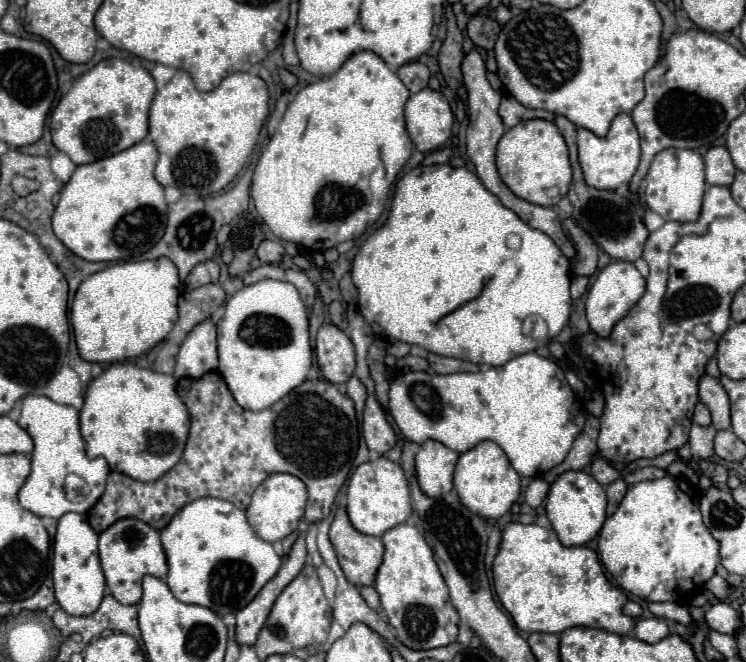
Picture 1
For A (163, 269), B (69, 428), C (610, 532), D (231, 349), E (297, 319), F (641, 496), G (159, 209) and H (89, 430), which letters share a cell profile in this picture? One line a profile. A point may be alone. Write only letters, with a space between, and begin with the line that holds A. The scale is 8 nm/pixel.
A
B
C F
D E
G
H

